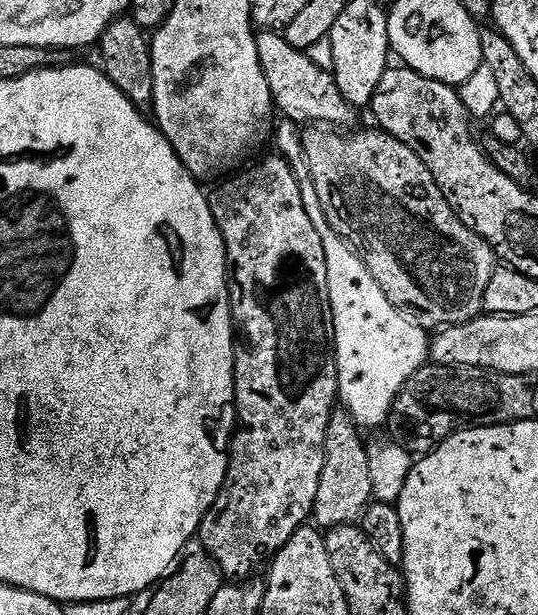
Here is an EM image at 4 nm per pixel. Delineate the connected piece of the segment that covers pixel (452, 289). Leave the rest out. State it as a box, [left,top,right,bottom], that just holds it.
[302,124,497,332]

